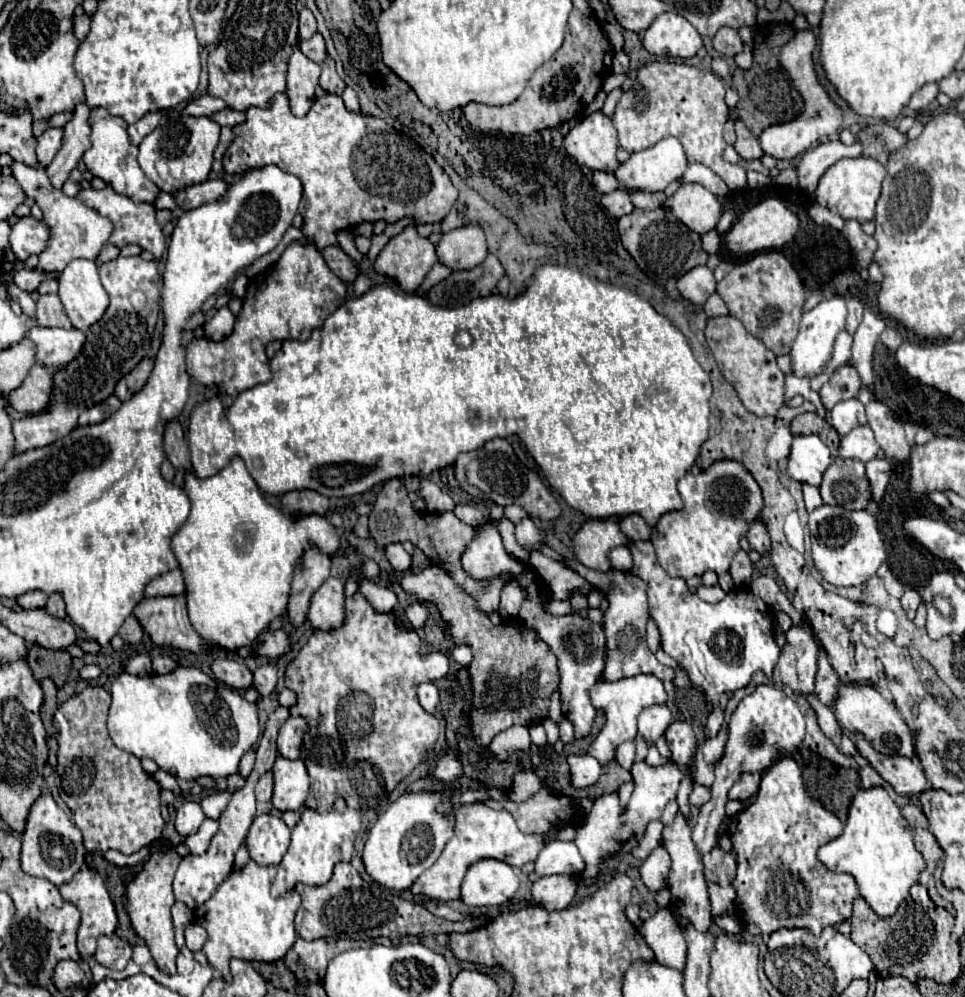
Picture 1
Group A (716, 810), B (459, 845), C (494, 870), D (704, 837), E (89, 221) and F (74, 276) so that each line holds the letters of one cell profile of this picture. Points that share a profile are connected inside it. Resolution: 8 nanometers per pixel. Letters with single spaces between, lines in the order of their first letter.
A D
B
C
E
F

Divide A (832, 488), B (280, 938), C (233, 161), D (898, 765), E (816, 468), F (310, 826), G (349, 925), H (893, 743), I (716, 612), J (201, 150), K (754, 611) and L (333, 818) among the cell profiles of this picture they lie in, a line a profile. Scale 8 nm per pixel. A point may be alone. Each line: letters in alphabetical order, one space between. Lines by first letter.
A
B
C
D
E
F L
G
H
I K
J

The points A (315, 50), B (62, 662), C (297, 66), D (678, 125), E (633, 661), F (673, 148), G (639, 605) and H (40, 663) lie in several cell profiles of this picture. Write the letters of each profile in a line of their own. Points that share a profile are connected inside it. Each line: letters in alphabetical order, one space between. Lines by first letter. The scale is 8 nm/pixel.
A
B H
C
D
E G
F

